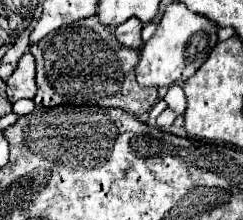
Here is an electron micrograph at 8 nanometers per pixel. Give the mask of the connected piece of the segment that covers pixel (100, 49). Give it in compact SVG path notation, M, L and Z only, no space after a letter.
M88 17L50 33L44 43L30 47L30 53L36 59L38 93L34 97L34 103L38 107L120 107L126 113L140 117L156 103L158 89L142 89L136 83L134 65L138 63L138 49L126 49L118 45L114 37L114 27L102 25L98 17Z

